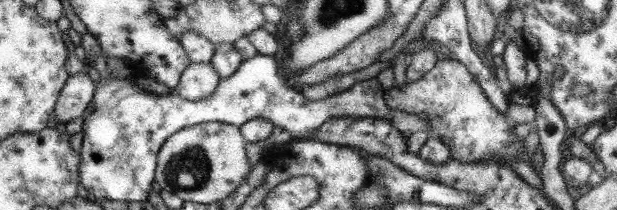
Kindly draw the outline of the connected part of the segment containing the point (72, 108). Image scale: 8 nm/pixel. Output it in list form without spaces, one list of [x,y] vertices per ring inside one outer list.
[[[83,71],[67,77],[55,101],[53,115],[56,122],[67,124],[80,117],[93,95],[94,87]]]

